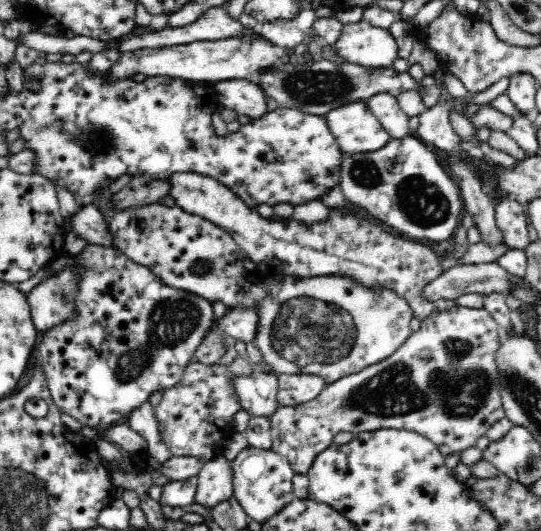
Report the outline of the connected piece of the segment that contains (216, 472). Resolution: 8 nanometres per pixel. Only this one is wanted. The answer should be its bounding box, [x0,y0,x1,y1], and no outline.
[196,454,234,509]

